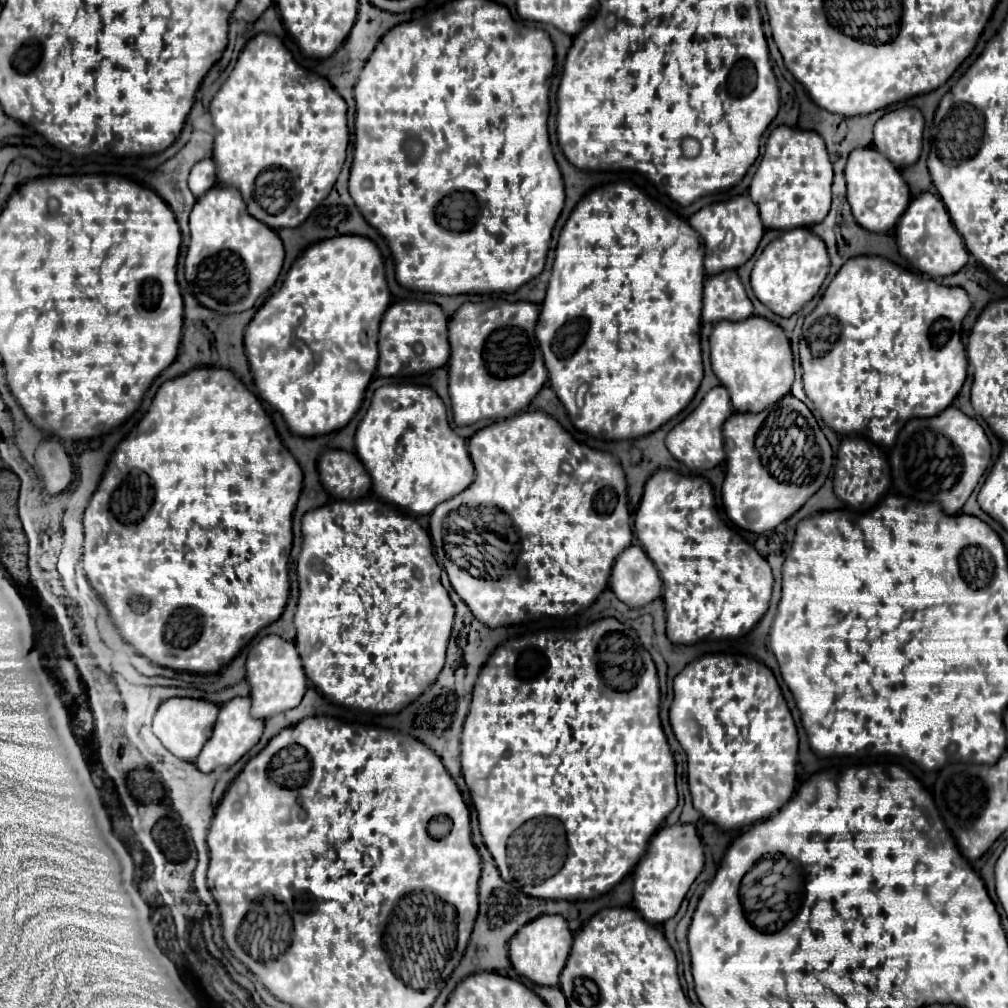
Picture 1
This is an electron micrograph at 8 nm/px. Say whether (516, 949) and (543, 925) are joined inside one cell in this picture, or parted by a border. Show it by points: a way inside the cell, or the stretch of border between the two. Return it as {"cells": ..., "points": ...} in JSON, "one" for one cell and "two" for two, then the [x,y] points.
{"cells":"one","points":[[516,944]]}

